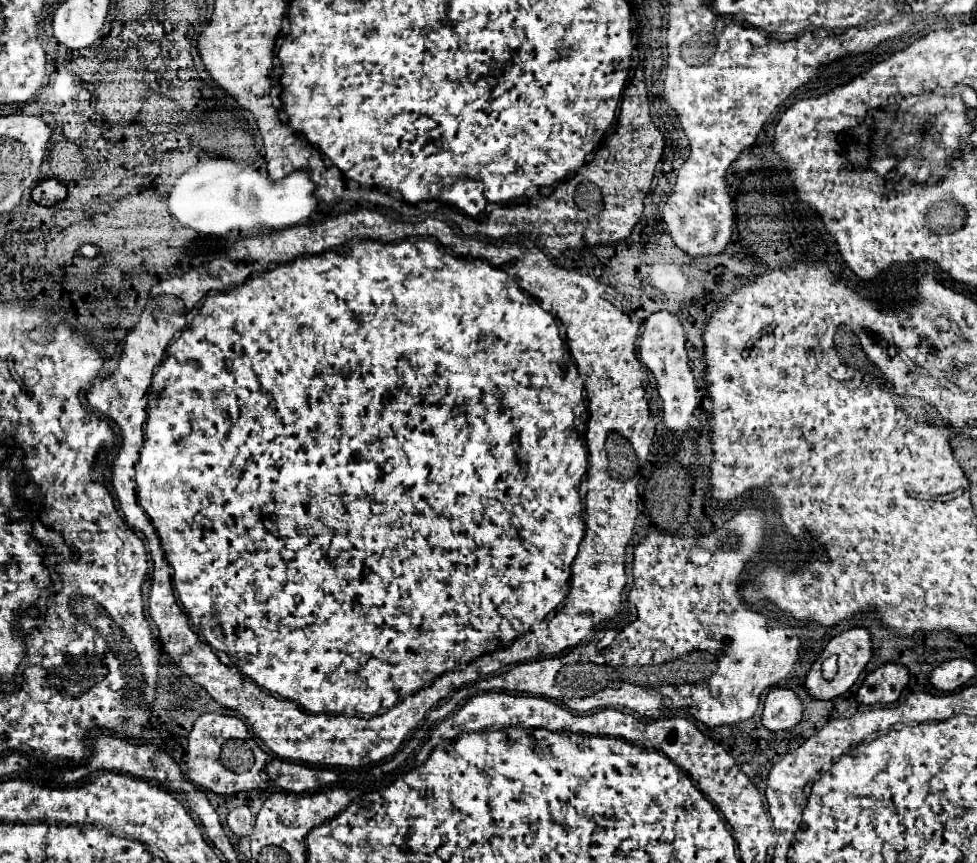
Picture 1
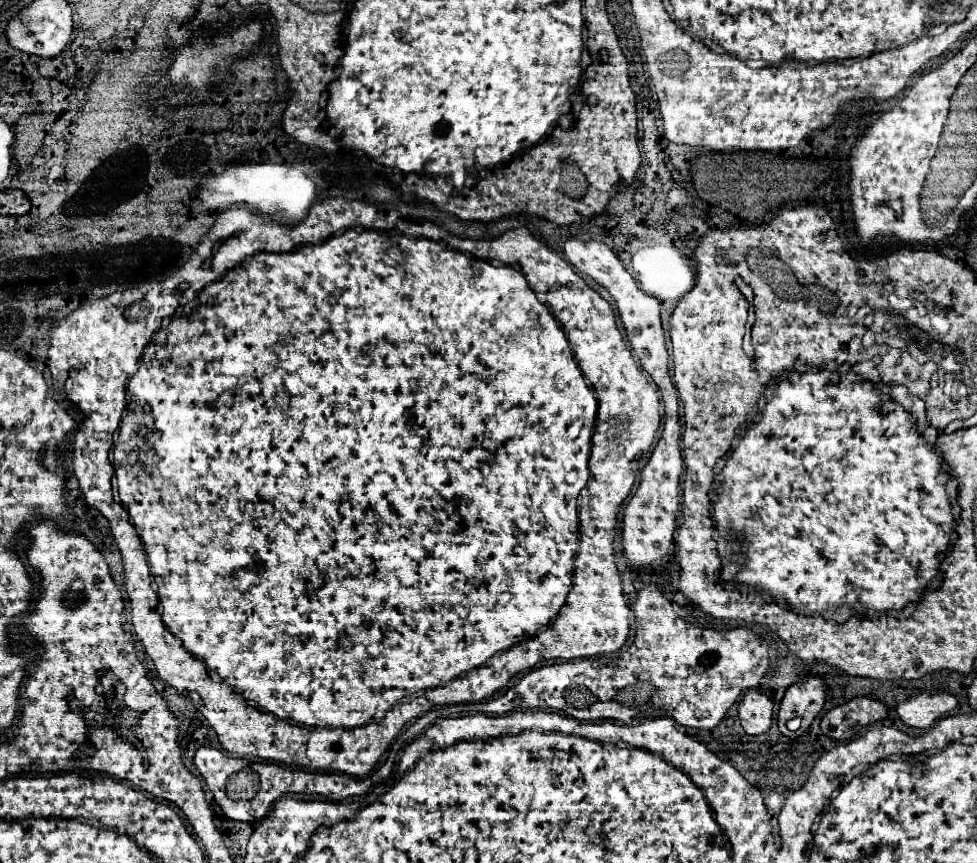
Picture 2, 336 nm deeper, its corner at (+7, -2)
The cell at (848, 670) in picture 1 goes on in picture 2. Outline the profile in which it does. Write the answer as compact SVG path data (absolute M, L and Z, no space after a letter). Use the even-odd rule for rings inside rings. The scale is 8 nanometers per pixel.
M809 677L801 683L791 685L785 691L785 697L781 701L781 709L777 713L781 733L791 739L799 737L813 723L813 719L819 715L819 711L823 709L825 699L827 699L827 691L829 691L829 687L823 677ZM793 717L801 717L801 727L795 733L787 729L787 721L791 721Z

